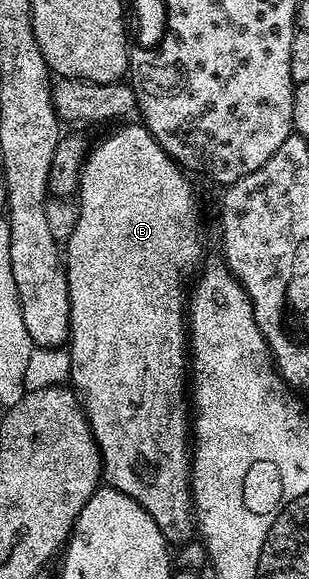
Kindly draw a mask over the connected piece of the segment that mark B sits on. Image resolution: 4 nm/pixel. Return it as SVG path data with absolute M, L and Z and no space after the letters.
M124 123L120 126L121 129L106 134L96 146L87 150L80 171L79 188L74 194L75 201L77 200L76 222L72 225L68 246L65 244L62 249L70 297L70 327L66 342L72 364L70 385L80 399L92 438L100 449L103 480L111 488L136 501L150 514L169 543L183 543L194 533L190 460L190 341L186 336L186 302L190 297L189 286L193 284L198 273L196 264L204 257L204 233L200 230L200 209L196 206L196 193L188 182L189 174L177 165L176 160L154 140L152 132L145 129L143 124Z

